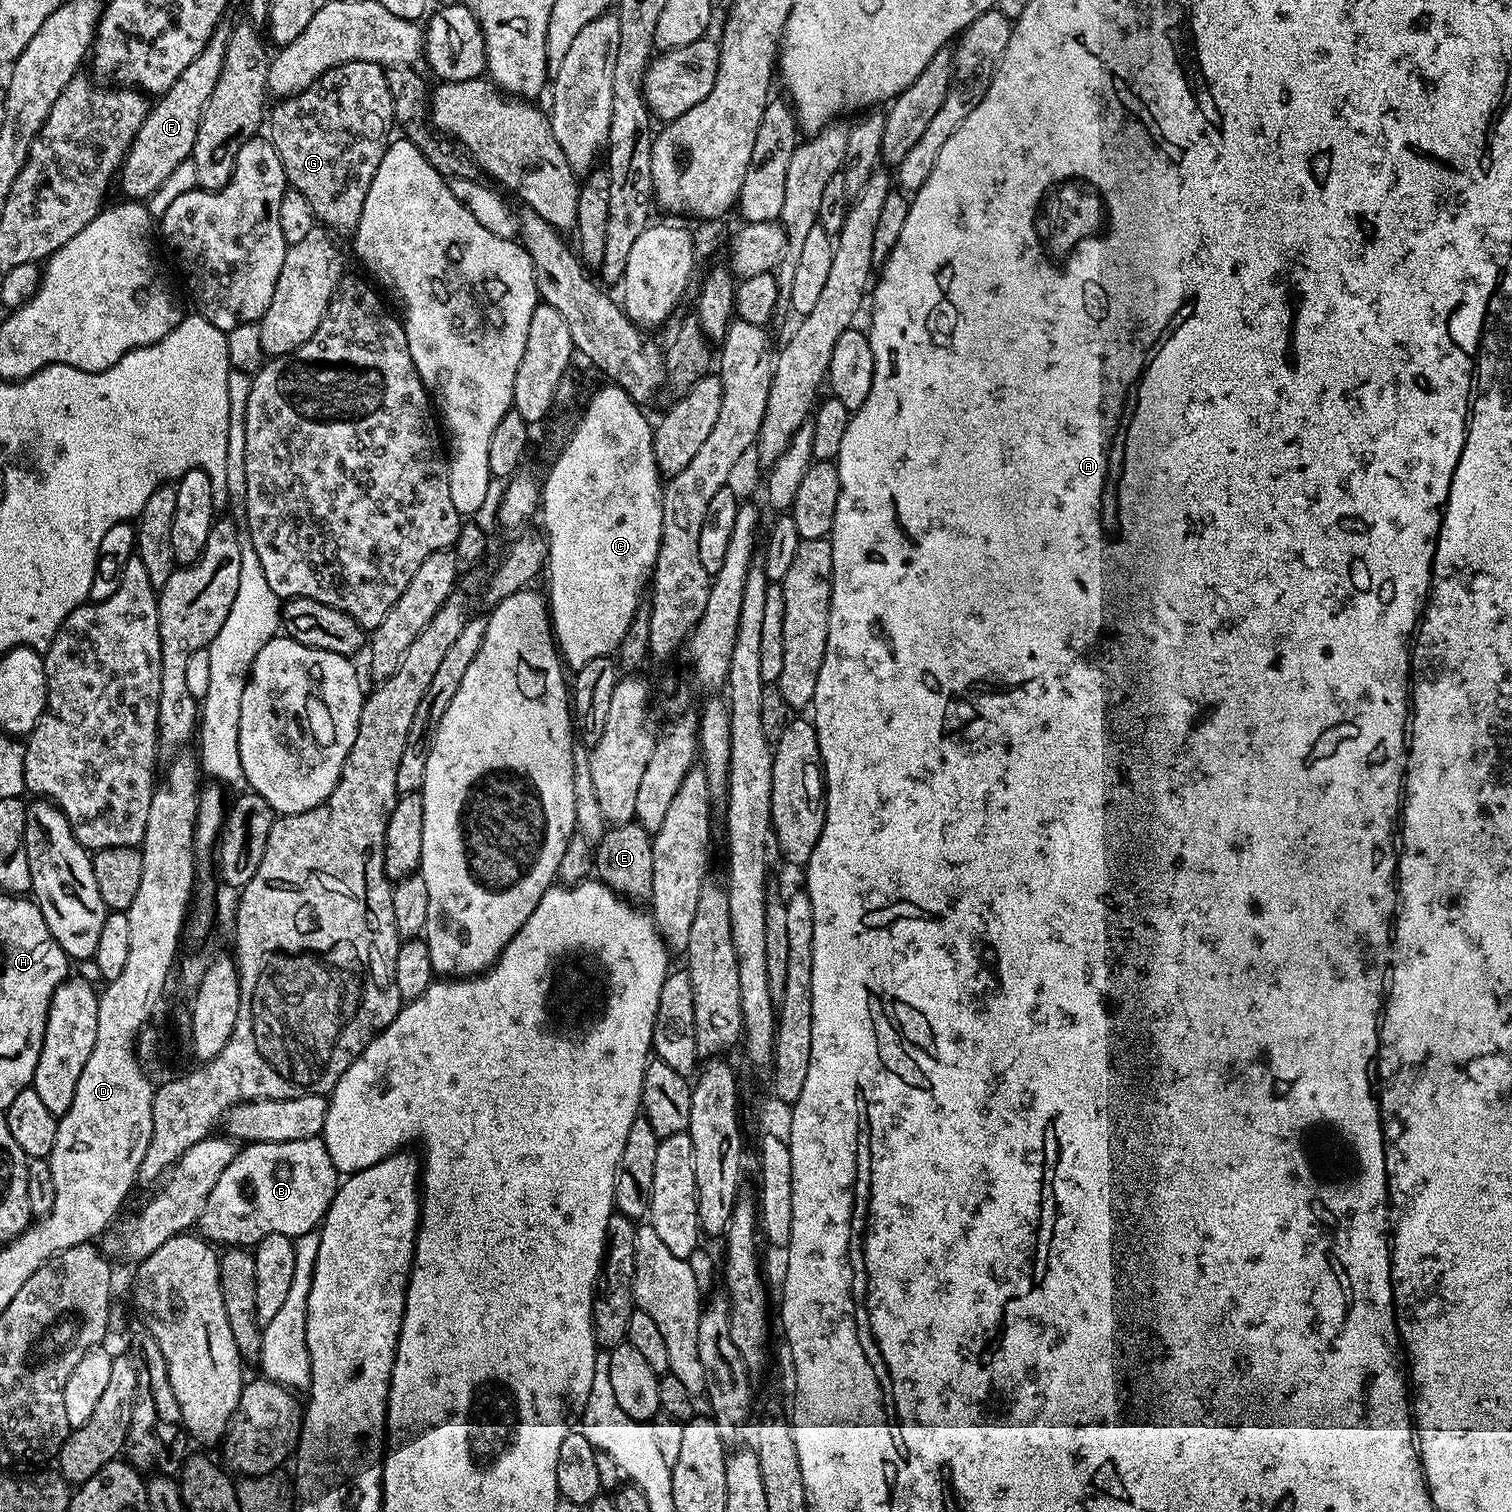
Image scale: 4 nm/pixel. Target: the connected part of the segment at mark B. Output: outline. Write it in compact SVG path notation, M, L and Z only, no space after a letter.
M320 1136L290 1142L245 1143L222 1174L218 1174L200 1214L199 1235L216 1246L255 1246L266 1234L286 1234L295 1238L317 1231L337 1187L338 1173Z

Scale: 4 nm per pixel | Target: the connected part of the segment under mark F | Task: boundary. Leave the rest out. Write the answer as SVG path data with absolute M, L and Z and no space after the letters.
M221 22L214 30L214 34L206 42L202 54L178 74L174 86L159 97L160 100L151 105L126 154L123 165L118 173L118 188L125 192L127 199L132 202L147 201L174 174L174 170L191 157L194 150L195 138L207 103L218 83L218 76L222 71L223 59L226 56L228 35L232 32L233 25Z

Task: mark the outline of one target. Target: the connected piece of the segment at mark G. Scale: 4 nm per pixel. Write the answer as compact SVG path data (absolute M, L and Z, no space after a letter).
M365 60L339 64L311 84L305 92L283 97L277 104L280 105L270 112L270 139L280 155L285 181L306 197L306 202L310 202L313 214L323 227L337 237L351 237L362 218L362 206L374 174L388 149L388 131L394 128L392 95L385 69Z

